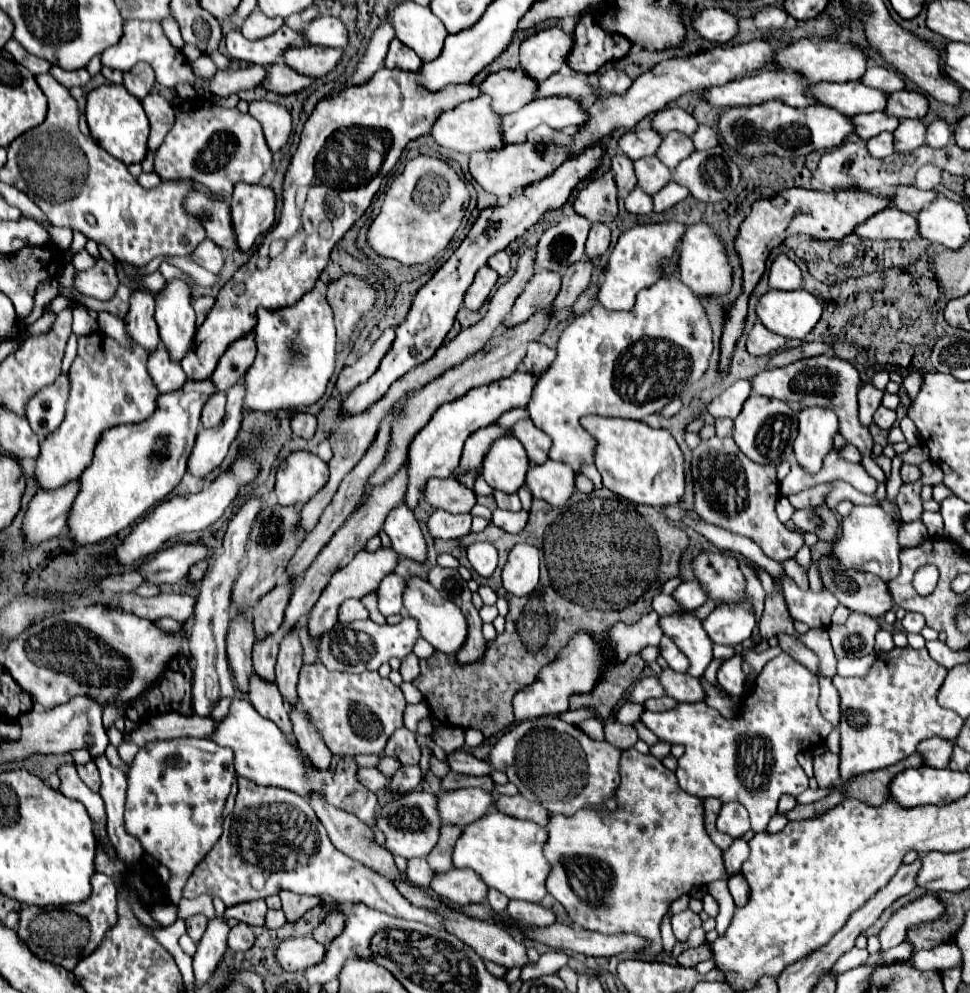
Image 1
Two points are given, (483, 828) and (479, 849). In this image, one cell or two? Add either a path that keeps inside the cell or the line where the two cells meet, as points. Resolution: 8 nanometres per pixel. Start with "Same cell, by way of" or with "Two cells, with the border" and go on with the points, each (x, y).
Same cell, by way of (478, 839)

